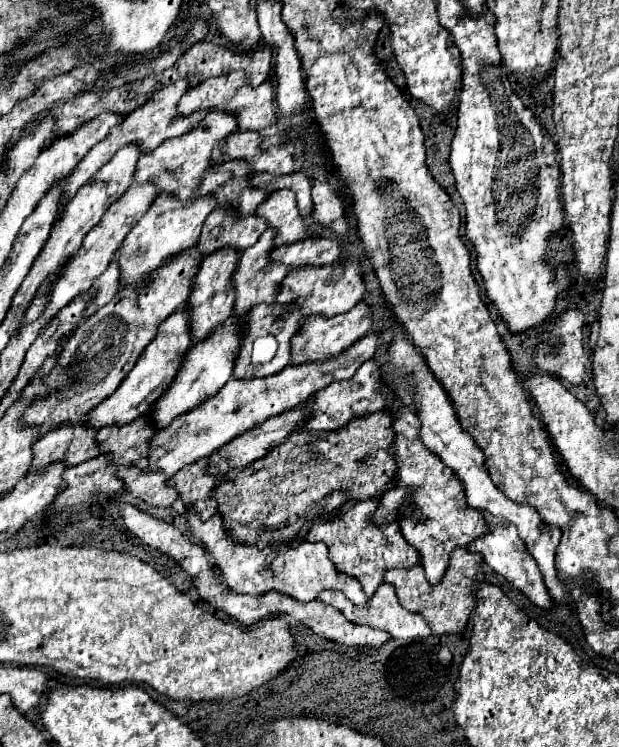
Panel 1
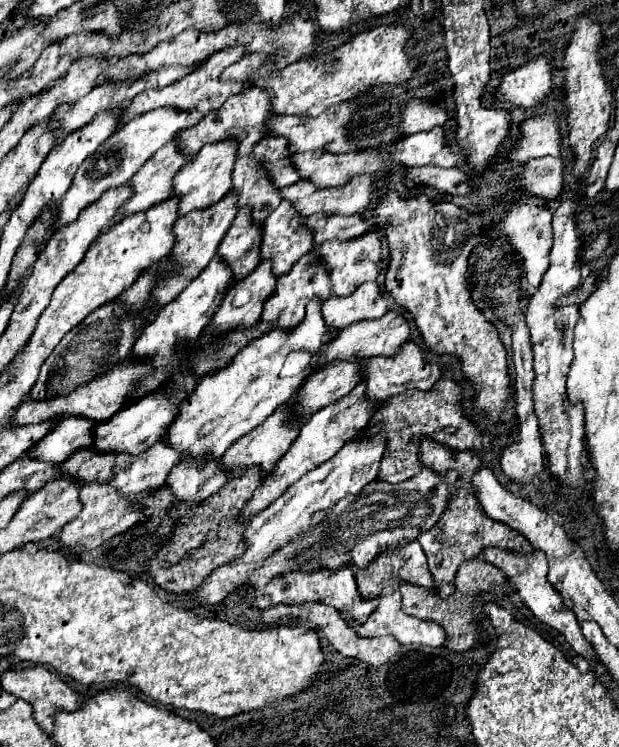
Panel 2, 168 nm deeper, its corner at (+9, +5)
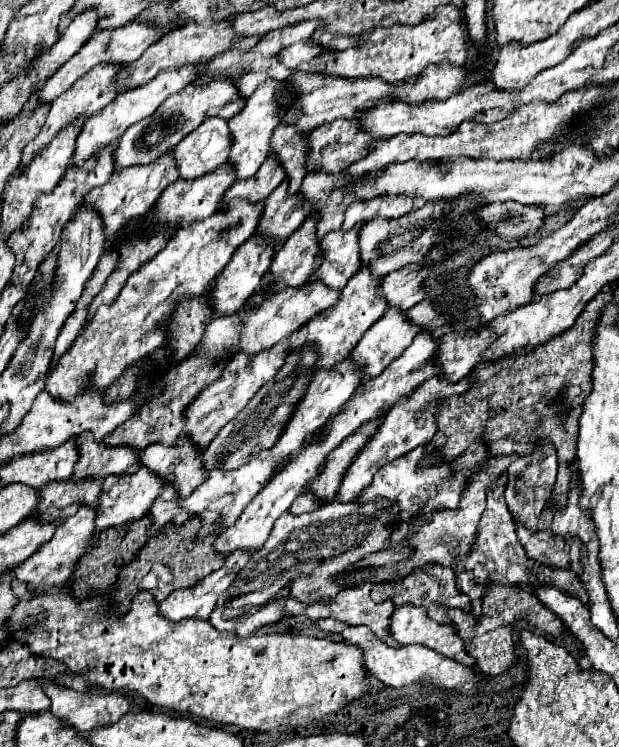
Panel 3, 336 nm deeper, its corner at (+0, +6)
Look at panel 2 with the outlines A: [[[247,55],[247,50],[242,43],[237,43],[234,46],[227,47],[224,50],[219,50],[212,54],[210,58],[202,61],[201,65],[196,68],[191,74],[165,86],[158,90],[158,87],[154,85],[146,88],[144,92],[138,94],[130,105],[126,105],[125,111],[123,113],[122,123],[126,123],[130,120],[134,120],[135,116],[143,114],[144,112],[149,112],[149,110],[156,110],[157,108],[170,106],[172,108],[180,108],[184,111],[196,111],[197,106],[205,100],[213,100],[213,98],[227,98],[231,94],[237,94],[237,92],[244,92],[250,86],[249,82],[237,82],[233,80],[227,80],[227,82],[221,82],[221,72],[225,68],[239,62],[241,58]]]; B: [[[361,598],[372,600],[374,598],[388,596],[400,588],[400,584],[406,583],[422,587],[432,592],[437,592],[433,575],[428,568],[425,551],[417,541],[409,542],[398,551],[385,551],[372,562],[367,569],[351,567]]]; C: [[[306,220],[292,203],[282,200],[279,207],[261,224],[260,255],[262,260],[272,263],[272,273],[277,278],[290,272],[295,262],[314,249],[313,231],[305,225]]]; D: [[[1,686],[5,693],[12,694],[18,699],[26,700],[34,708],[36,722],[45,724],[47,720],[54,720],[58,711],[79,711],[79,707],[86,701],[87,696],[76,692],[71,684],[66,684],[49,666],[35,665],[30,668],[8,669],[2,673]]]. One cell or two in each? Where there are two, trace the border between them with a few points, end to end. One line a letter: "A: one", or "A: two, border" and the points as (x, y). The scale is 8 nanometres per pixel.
A: one
B: one
C: one
D: one

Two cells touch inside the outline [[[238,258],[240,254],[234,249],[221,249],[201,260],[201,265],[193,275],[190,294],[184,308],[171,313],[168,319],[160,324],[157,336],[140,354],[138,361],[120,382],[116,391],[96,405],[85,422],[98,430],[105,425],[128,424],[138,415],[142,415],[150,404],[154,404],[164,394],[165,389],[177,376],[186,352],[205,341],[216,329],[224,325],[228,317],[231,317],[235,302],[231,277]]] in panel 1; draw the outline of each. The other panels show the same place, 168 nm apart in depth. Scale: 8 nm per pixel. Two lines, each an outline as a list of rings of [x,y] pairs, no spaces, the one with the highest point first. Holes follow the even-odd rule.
[[[221,249],[221,251],[202,259],[201,265],[193,275],[190,294],[184,306],[185,313],[189,317],[188,327],[191,337],[189,350],[205,341],[216,329],[224,325],[228,317],[231,317],[235,302],[231,277],[238,258],[240,258],[240,254],[234,249]]]
[[[184,308],[171,313],[168,319],[160,324],[157,336],[140,354],[138,361],[120,382],[116,391],[96,405],[96,408],[92,409],[85,419],[85,422],[98,430],[105,427],[105,425],[116,424],[122,426],[131,422],[138,415],[142,415],[150,404],[154,404],[164,394],[165,389],[171,385],[174,377],[177,376],[183,358],[186,357],[186,352],[189,351],[191,337],[188,321],[189,317]]]

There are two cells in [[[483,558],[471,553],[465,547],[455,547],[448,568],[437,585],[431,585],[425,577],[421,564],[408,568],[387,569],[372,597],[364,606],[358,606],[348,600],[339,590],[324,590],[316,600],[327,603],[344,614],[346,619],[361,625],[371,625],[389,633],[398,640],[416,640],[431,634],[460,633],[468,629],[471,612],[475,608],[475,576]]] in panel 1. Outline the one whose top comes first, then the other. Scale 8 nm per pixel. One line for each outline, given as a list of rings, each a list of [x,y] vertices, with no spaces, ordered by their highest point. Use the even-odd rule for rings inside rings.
[[[455,547],[448,568],[437,585],[432,586],[431,582],[428,582],[421,564],[408,568],[387,569],[382,581],[393,585],[403,609],[424,616],[433,634],[460,633],[470,625],[471,612],[475,608],[475,576],[482,563],[483,558],[478,553],[471,553],[465,547]]]
[[[384,581],[380,582],[380,585],[378,585],[376,591],[372,594],[372,597],[368,598],[368,602],[364,606],[358,606],[352,603],[352,601],[348,600],[344,596],[344,593],[341,593],[339,590],[324,590],[317,595],[316,600],[332,605],[332,607],[335,607],[335,609],[342,612],[346,619],[353,621],[353,623],[371,625],[374,629],[389,633],[391,638],[412,641],[433,634],[431,626],[424,620],[424,616],[422,616],[421,613],[403,609],[398,600],[396,589],[393,585]]]

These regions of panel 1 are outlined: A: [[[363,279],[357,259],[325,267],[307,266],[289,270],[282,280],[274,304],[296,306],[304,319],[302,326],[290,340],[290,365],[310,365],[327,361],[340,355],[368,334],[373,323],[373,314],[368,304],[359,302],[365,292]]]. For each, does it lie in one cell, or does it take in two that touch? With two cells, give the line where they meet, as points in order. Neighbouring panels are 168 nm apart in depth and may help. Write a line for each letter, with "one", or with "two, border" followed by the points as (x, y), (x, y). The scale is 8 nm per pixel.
A: two, border (359, 302), (347, 311), (328, 318), (316, 314), (308, 315), (304, 319)

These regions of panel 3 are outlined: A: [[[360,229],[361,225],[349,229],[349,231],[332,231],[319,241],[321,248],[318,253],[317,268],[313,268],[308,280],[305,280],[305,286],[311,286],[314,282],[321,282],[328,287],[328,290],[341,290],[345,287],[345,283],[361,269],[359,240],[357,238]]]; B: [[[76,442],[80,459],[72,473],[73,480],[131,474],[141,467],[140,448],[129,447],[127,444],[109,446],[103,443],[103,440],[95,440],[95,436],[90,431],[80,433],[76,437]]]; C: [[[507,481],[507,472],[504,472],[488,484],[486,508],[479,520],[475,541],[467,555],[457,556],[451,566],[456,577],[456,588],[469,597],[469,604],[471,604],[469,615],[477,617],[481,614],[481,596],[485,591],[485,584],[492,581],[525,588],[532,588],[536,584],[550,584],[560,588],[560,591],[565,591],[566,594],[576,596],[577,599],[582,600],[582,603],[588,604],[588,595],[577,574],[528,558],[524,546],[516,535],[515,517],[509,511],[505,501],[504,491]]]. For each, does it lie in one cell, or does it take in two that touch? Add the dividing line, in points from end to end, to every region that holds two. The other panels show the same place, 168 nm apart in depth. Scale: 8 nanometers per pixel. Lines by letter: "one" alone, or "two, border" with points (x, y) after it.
A: one
B: one
C: one

